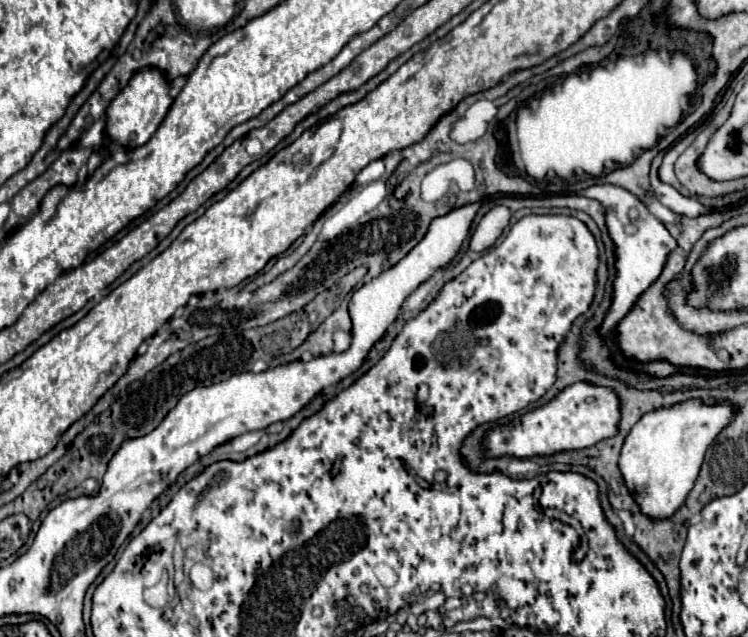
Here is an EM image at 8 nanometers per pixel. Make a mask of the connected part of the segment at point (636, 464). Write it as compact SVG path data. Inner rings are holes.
M694 399L646 413L632 427L624 439L618 467L624 477L624 485L632 493L642 515L650 519L668 519L680 509L698 479L708 445L730 419L732 409L728 405L704 405Z

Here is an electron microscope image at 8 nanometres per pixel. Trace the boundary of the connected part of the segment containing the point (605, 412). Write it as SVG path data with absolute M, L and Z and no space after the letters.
M574 383L560 391L552 401L536 407L504 425L496 425L484 435L484 455L532 459L538 455L554 455L570 449L584 449L602 439L616 435L620 421L620 405L612 389L594 387L588 383Z

